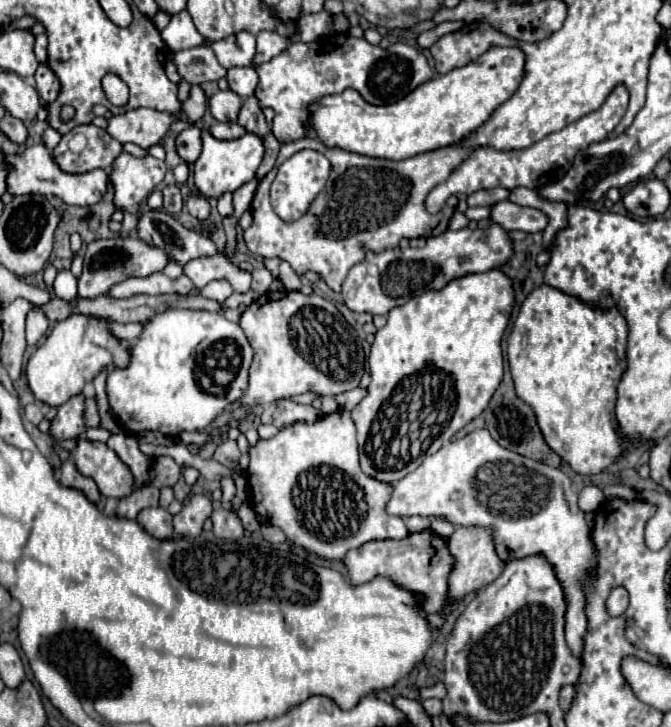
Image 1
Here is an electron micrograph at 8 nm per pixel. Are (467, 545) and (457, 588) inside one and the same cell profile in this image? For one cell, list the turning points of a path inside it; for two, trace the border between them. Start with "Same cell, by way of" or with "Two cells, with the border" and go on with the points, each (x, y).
Same cell, by way of (466, 567)

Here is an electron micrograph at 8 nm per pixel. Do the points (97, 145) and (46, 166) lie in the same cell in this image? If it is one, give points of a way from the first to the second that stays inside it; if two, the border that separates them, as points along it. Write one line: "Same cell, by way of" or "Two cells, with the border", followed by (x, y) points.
Two cells, with the border (52, 152), (56, 163), (62, 171), (75, 174), (93, 171), (94, 169), (105, 169), (108, 171)

